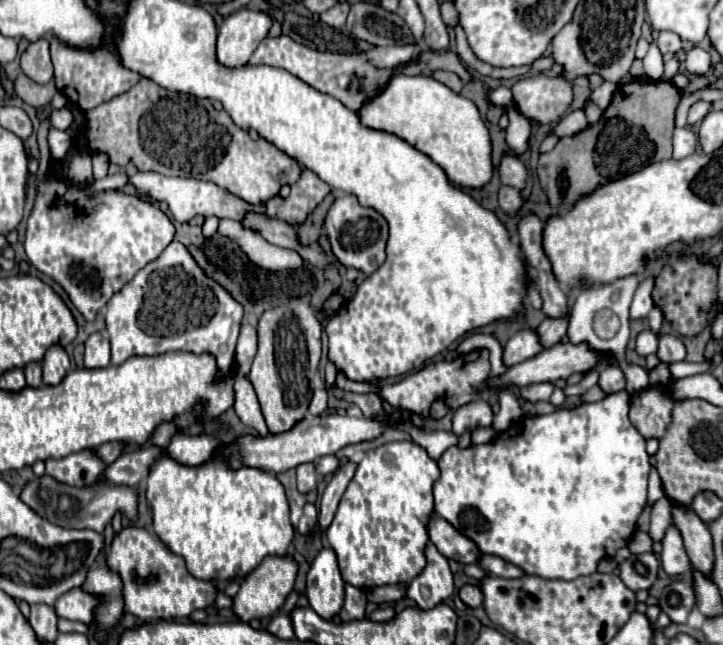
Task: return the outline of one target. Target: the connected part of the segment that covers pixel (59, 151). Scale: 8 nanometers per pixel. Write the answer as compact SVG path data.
M54 126L48 128L48 144L50 144L50 152L54 158L62 158L66 154L66 150L70 148L72 136L68 132L62 132Z

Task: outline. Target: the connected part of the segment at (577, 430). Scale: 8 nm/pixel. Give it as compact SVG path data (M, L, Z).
M626 390L614 392L614 394L608 394L600 402L592 402L592 404L582 402L580 406L576 406L572 410L562 408L562 410L554 410L552 414L546 414L546 416L528 416L528 418L520 420L518 424L514 424L512 428L508 428L504 434L498 434L488 444L468 446L468 448L450 446L437 461L440 470L442 470L442 476L434 484L434 512L438 516L442 516L444 520L448 520L460 534L470 538L482 554L500 556L506 562L512 562L518 568L522 568L526 574L536 574L536 576L546 578L546 580L574 580L578 576L594 574L598 568L598 562L606 556L606 546L610 544L608 540L614 540L616 548L626 546L626 542L630 540L630 536L636 530L636 520L648 502L650 456L646 452L644 436L632 426L632 422L628 418L628 410L630 410L628 398L630 396Z

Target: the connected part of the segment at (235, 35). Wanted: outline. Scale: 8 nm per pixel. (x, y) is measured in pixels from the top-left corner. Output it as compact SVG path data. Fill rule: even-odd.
M242 8L218 28L218 60L226 66L248 64L252 52L268 36L272 18L260 10Z

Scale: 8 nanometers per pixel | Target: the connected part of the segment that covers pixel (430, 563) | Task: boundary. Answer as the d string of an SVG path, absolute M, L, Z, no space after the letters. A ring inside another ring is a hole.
M428 544L424 554L426 566L418 574L418 578L410 582L408 598L412 598L420 608L428 610L446 600L454 592L454 580L448 568L448 560L436 550L434 544ZM424 588L428 590L428 594L424 594Z

